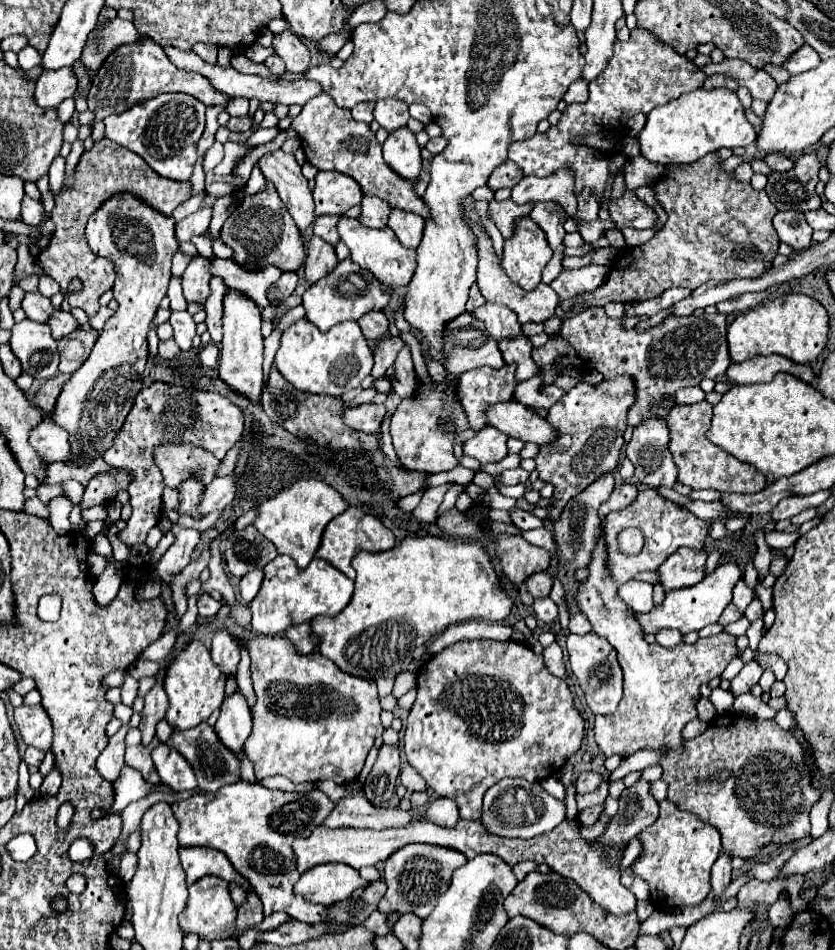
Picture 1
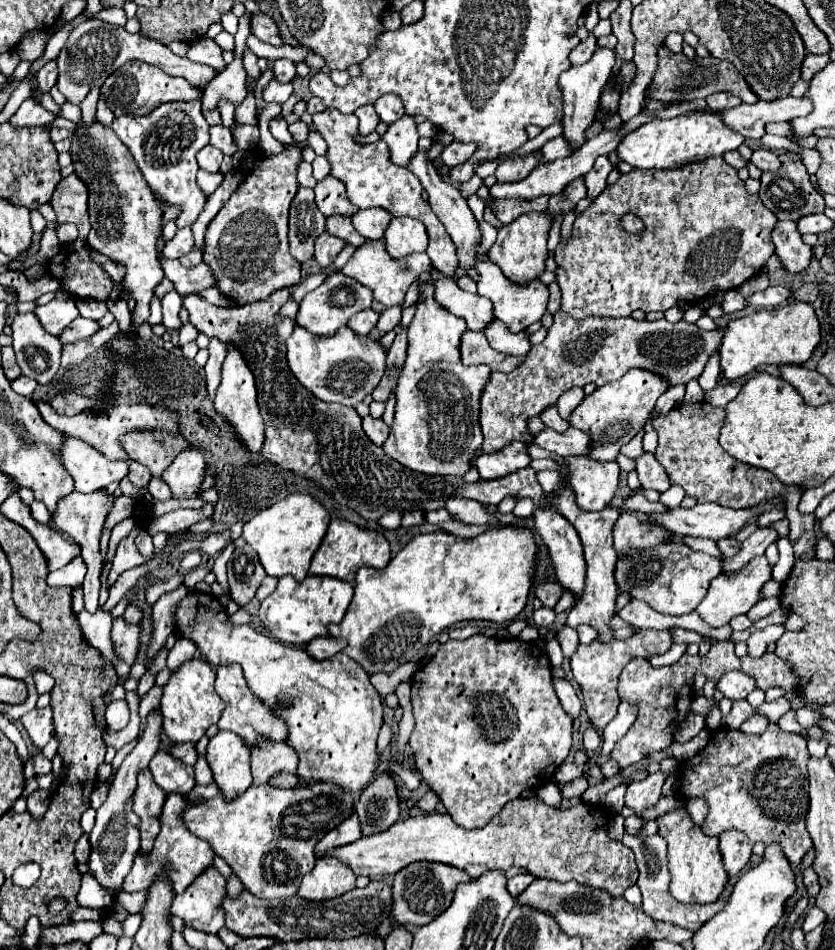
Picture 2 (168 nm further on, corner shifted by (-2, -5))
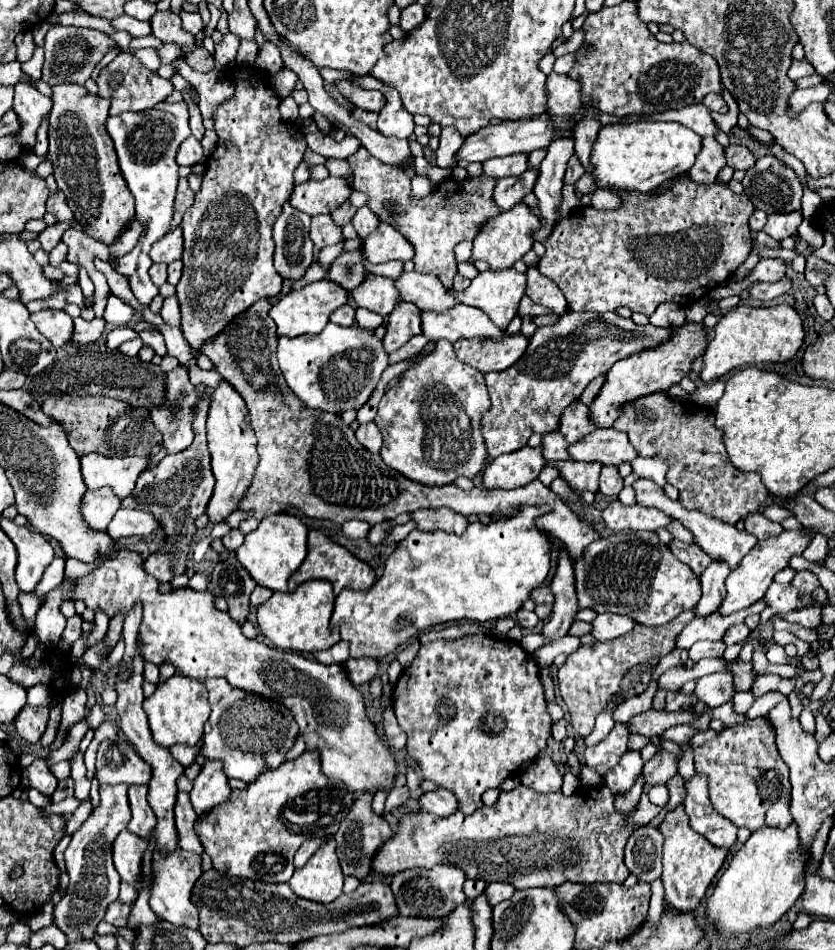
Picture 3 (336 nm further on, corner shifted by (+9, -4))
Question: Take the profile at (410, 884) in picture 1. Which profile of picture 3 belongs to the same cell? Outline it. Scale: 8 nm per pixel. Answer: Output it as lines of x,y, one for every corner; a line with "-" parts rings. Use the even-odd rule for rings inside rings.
436,865
432,869
408,869
400,871
392,879
392,893
396,897
400,915
406,917
442,917
448,915
456,905
466,901
466,895
462,891
462,885
466,881
464,871
458,867
446,867
446,865

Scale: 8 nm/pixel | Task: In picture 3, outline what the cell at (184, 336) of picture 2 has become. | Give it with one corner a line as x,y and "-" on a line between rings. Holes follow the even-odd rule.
170,295
164,299
162,303
162,309
160,309
160,315
162,319
172,325
172,327
178,327
180,325
180,309
178,309
178,299
176,295

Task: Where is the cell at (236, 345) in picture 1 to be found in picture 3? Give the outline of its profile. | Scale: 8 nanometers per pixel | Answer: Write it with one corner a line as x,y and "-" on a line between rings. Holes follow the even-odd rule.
222,381
212,395
206,429
208,429
208,449
212,455
212,471
216,477
214,495
208,503
206,515
210,523
222,523
230,513
234,513
240,507
240,499
244,499
258,465
256,435
248,423
246,403
238,395
238,391
226,381

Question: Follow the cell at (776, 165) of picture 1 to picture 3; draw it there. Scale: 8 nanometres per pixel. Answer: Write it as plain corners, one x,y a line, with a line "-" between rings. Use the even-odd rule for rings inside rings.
728,145
724,149
724,157
726,157
726,165
742,171
750,169
756,163
756,157
744,145

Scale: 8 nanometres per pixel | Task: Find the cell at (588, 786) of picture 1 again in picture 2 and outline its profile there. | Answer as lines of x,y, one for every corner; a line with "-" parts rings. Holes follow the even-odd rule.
581,776
581,778
575,778
573,782
561,786
561,794
563,794
563,798
577,798
577,796
583,796
587,788
589,788
589,782
585,776

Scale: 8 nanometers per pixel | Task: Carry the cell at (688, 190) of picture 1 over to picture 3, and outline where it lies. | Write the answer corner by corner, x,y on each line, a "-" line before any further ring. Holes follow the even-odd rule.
680,175
674,187
662,195
622,193
620,197
624,207
618,211
574,209
570,217
556,223
548,243
544,243
546,255
538,263
538,271
560,287
570,311
606,313
616,307
628,307
650,317
666,301
688,307
722,285
752,251
748,217
754,213
754,205
746,195
730,191
728,185
694,183
688,175

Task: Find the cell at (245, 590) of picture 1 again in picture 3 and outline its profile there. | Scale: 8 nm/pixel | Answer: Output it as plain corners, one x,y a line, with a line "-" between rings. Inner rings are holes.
258,585
258,587
254,589
254,593
252,593
252,605
254,605
254,607
260,607
262,603
266,603
266,601
272,597
272,593
274,593
272,589
266,589
266,587
260,587
260,585

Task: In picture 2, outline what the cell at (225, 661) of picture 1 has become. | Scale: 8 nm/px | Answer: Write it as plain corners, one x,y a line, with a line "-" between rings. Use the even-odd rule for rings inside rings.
239,664
217,666
215,672
217,672
215,690
225,702
225,710
223,710
223,716
219,720
219,728
221,730
231,730
231,732
239,734
241,738
245,738
247,744
253,744
259,734
261,736
269,736
275,742
281,742
281,740
287,738
287,728
285,728
283,720
275,718
273,712
267,706
263,706
263,702
247,688
245,678
243,678
243,670
239,668

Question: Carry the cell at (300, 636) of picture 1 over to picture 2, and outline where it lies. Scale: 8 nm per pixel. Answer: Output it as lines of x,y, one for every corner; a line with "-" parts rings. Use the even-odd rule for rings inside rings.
317,636
315,640
311,640
311,644
305,646
307,654
313,658
313,660
323,660
323,658
331,658
335,656
337,652
341,652
345,646
345,640
341,638
329,638
329,636

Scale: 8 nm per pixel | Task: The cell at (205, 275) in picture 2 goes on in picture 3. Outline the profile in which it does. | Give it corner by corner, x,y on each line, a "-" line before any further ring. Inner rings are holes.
156,263
150,267
150,279
154,281
154,285
162,285
166,283
166,263

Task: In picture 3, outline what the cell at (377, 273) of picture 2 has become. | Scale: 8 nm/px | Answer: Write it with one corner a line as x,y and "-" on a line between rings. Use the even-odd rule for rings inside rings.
368,275
368,279
352,291
352,299
358,307
388,317
398,303
398,291
392,279
380,275

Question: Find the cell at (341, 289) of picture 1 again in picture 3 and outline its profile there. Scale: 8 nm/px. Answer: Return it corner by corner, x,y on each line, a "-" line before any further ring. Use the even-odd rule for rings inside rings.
322,279
322,281
316,281
316,283
308,283
302,289
290,291
280,301
276,301
268,313
276,323
276,335
278,337
282,337
282,335
298,337
298,335
304,335
304,333
316,335
328,323
330,313
334,309
338,309
340,305
344,305
346,301
348,301
348,291
344,291
340,285
336,285
328,279

